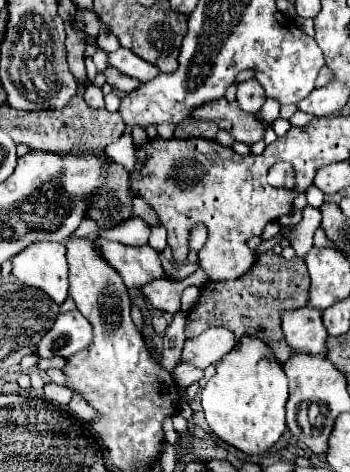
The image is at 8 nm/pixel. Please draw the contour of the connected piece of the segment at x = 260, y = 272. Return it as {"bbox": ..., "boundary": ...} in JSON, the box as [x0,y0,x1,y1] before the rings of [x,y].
{"bbox":[185,250,309,364],"boundary":[[[267,250],[257,256],[255,266],[237,280],[227,282],[207,282],[199,296],[197,306],[187,316],[185,332],[203,332],[211,326],[229,328],[235,338],[253,334],[263,338],[283,364],[289,358],[289,346],[281,334],[281,316],[279,312],[289,308],[301,308],[309,302],[309,274],[301,258],[285,260],[273,250]]]}

